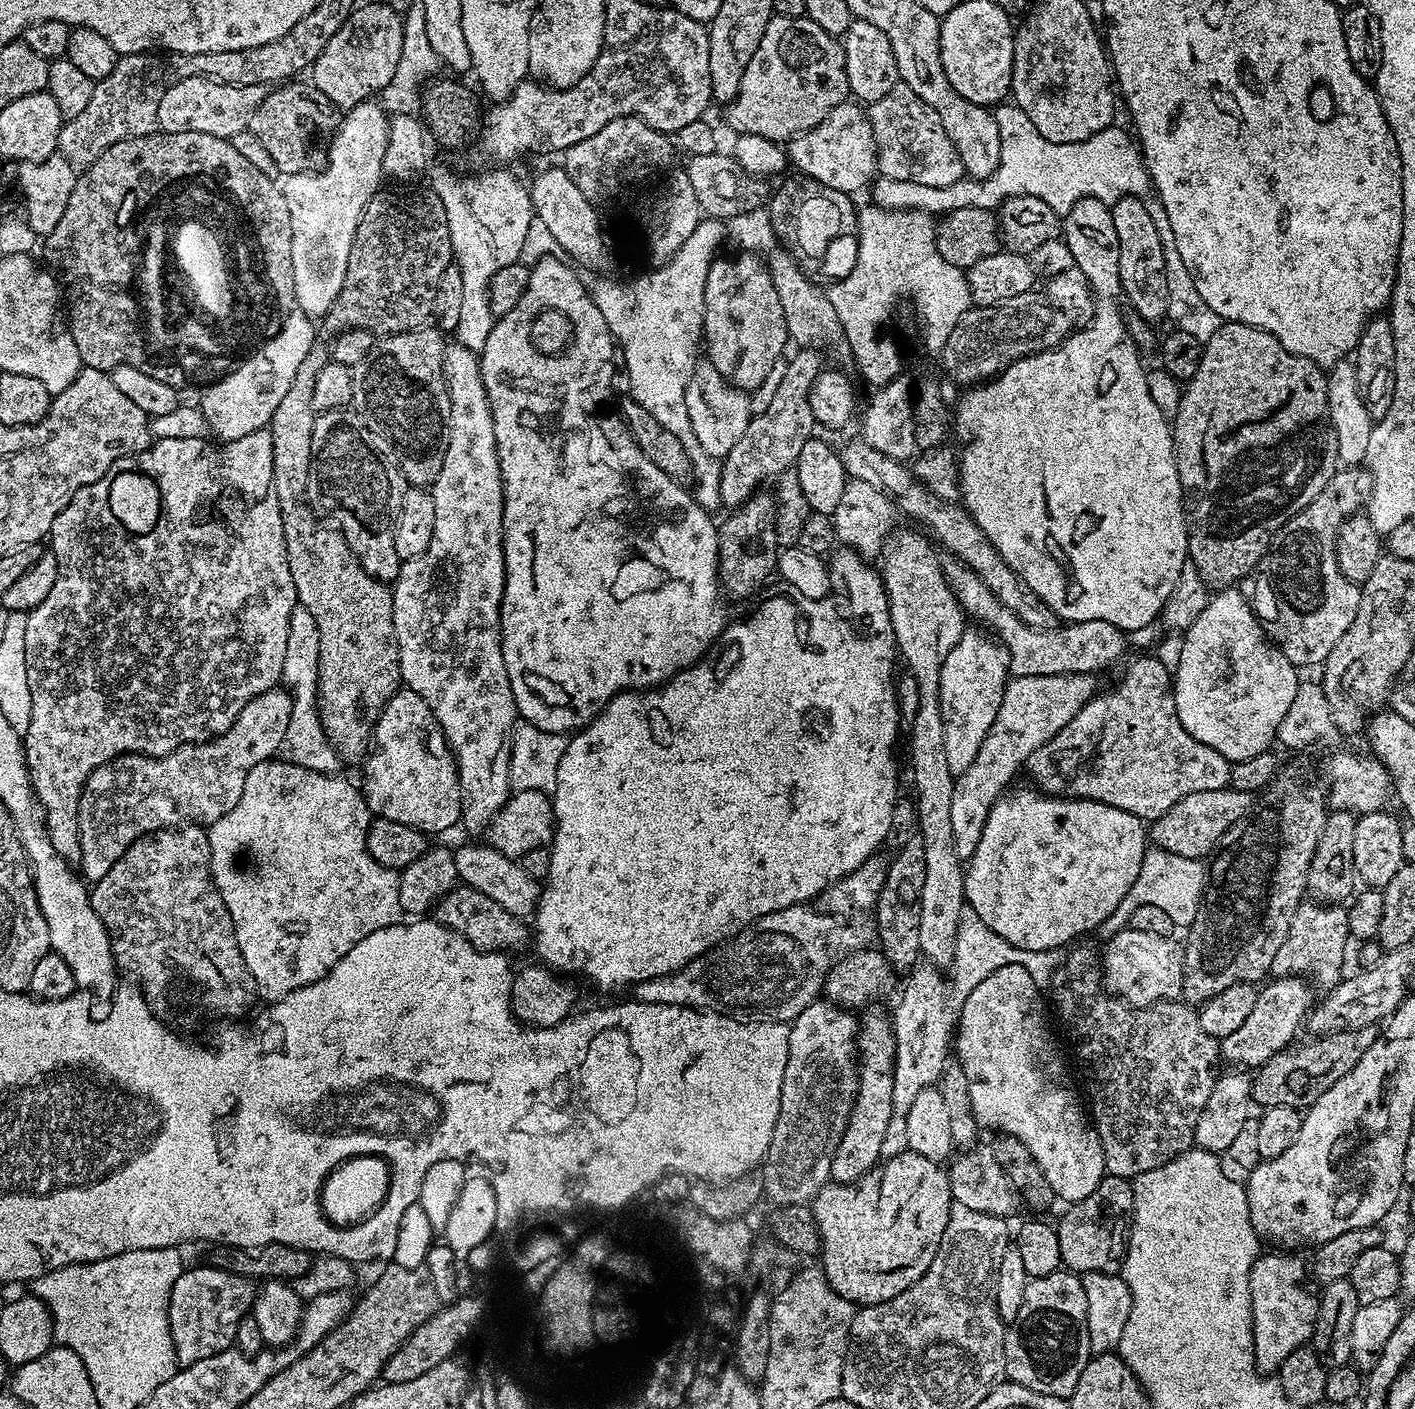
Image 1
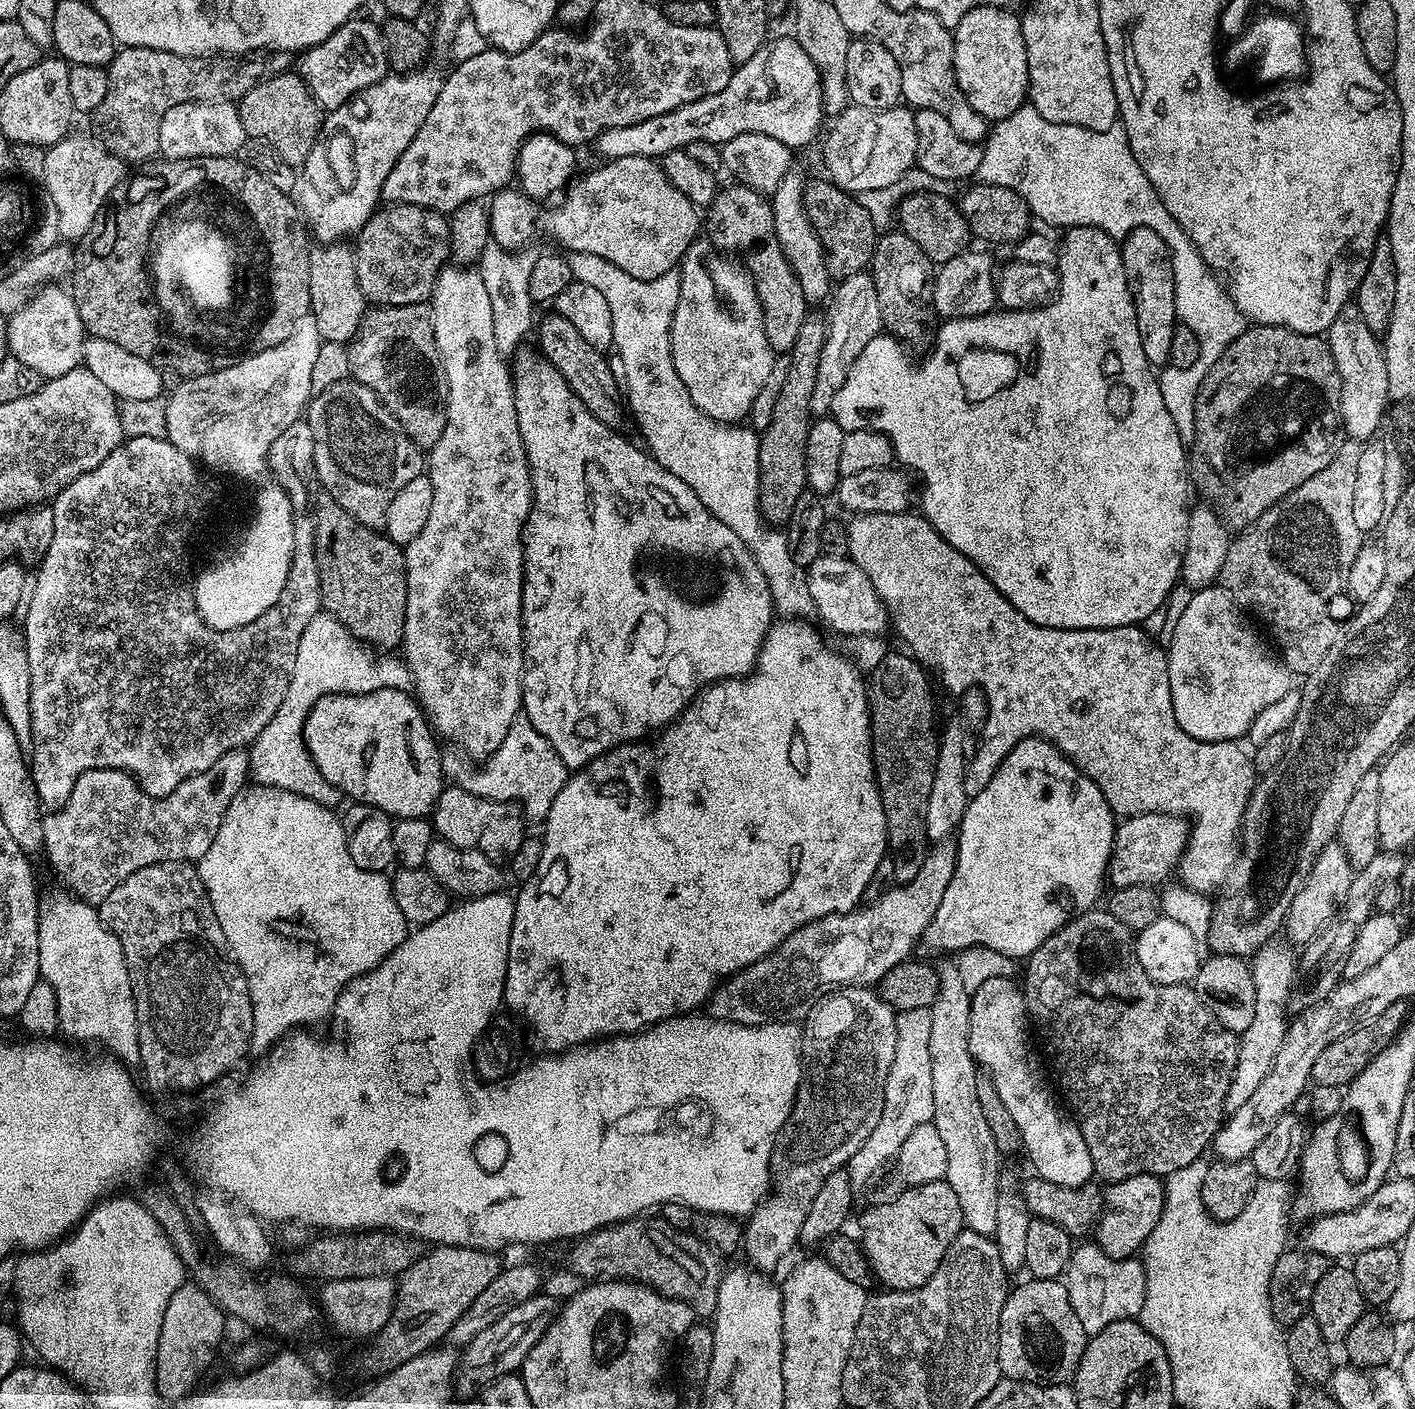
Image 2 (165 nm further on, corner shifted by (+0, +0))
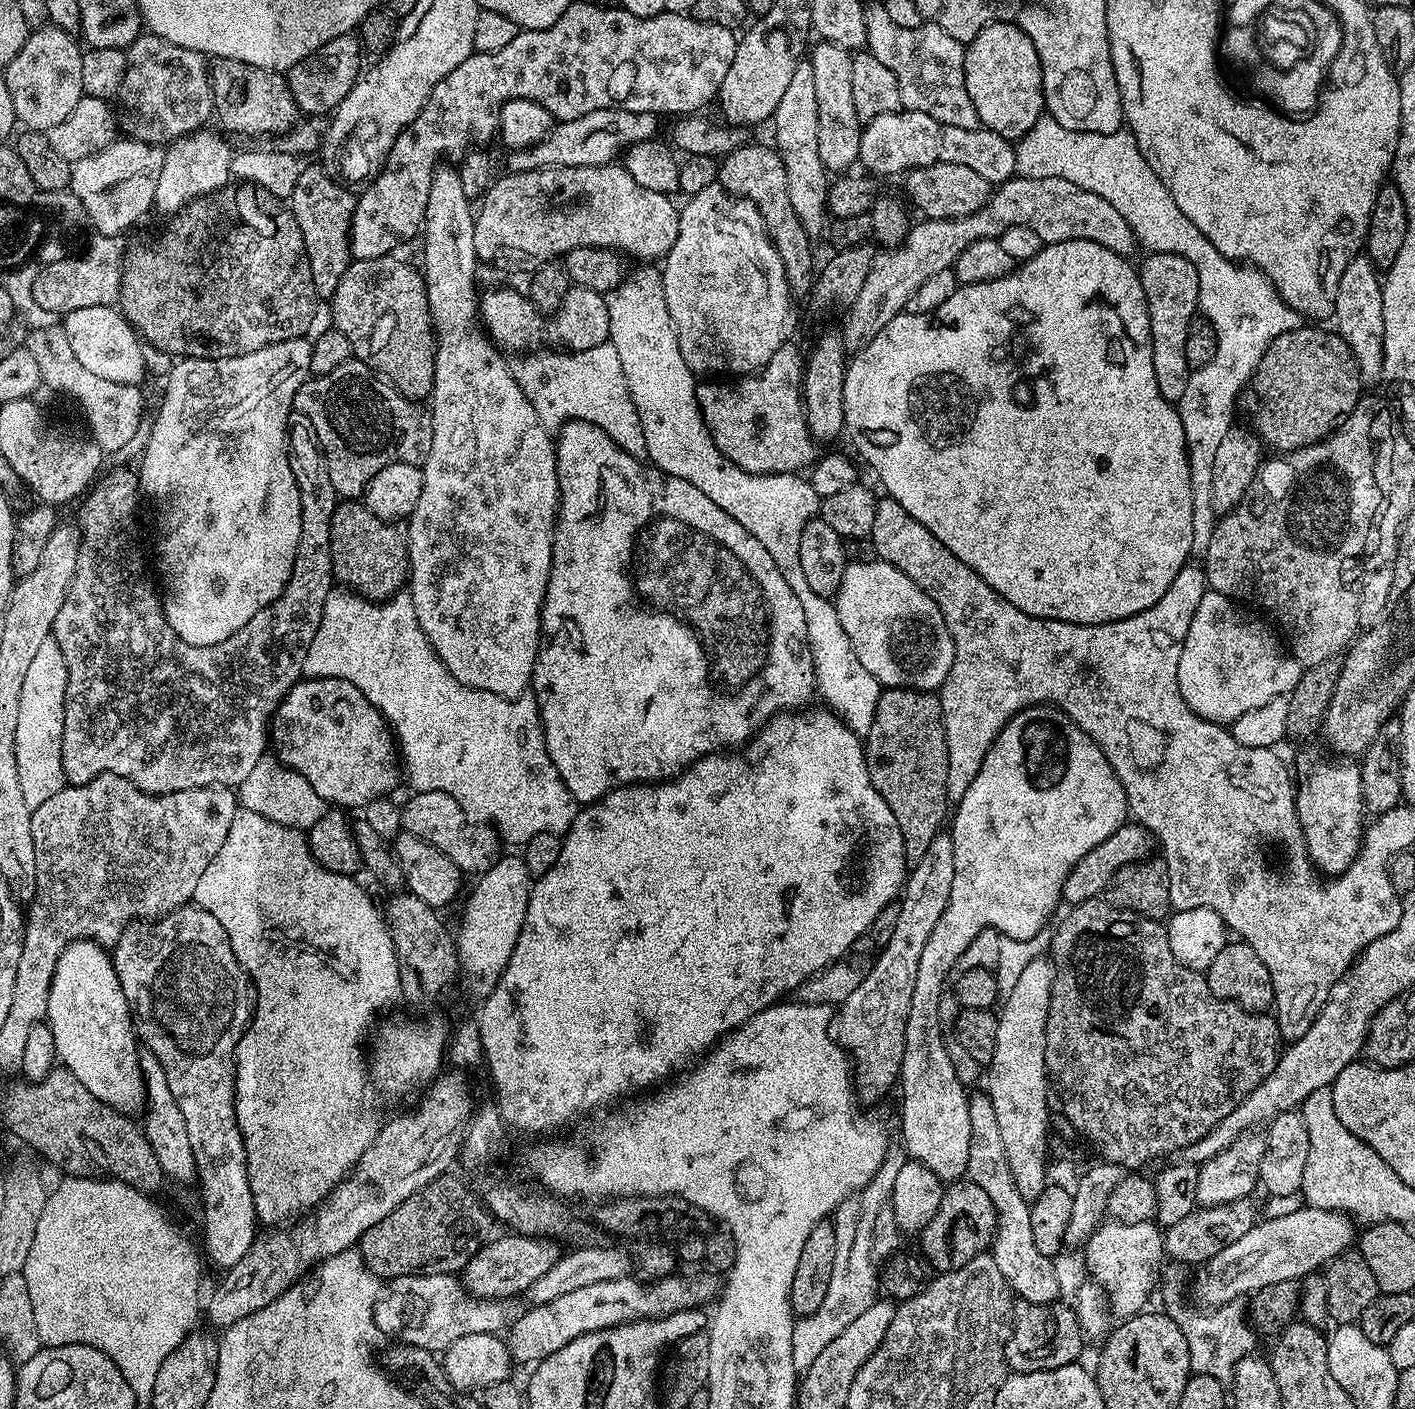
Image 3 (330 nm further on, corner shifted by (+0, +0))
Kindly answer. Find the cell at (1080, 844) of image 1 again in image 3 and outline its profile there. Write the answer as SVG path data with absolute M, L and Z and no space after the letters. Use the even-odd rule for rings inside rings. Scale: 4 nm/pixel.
M1051 706L1024 708L1017 716L1010 718L1008 725L994 738L989 752L982 759L981 769L975 775L974 782L971 782L969 790L955 805L954 815L950 820L950 826L952 822L950 835L954 846L954 886L950 886L950 902L946 902L946 910L942 910L942 918L938 918L938 922L934 922L934 930L930 930L930 938L926 938L926 946L922 946L922 958L918 961L918 976L914 978L914 994L910 994L910 1010L906 1018L904 1053L902 1054L902 1066L900 1067L898 1081L900 1136L904 1139L905 1148L903 1148L903 1151L909 1161L921 1164L926 1170L933 1172L941 1182L959 1181L967 1173L968 1154L970 1152L970 1112L968 1110L966 1085L960 1081L958 1074L954 1074L954 1064L950 1062L946 1039L944 1040L946 1028L940 1022L938 1016L938 1002L941 993L946 988L944 983L948 980L948 971L959 965L960 956L974 942L975 936L987 928L993 928L994 931L1000 933L1001 937L1009 936L1015 940L1034 938L1034 934L1045 931L1049 927L1048 919L1052 915L1054 915L1053 917L1057 915L1056 907L1061 907L1064 883L1070 874L1070 870L1074 870L1076 863L1082 858L1086 858L1086 854L1090 854L1090 850L1094 850L1094 846L1098 846L1098 842L1106 842L1106 838L1110 838L1110 834L1114 834L1114 830L1121 828L1129 819L1129 816L1126 790L1122 786L1118 774L1114 774L1106 754L1102 754L1100 747L1074 721L1065 716L1060 709Z

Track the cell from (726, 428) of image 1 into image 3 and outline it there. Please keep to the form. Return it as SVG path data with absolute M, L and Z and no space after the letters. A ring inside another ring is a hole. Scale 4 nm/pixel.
M718 182L703 187L698 194L687 197L680 208L680 221L678 222L678 238L674 238L674 246L670 246L667 256L663 257L662 275L664 278L664 293L666 294L666 310L670 310L670 322L678 338L678 350L682 350L682 358L686 358L686 366L690 366L693 374L700 372L733 372L733 377L743 378L766 366L782 345L789 343L796 332L796 308L792 291L788 289L786 270L782 266L782 258L778 258L778 250L773 246L768 236L768 227L762 222L762 214L752 201L742 196L732 196Z

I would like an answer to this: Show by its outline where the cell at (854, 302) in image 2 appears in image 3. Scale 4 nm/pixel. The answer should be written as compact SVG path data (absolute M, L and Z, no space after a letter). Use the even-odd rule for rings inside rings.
M1016 176L999 185L986 206L974 214L950 220L924 218L919 222L921 224L913 223L909 227L908 237L897 248L877 251L874 266L870 266L862 290L858 290L858 298L846 312L848 321L842 327L845 349L859 350L874 342L876 335L907 309L909 298L926 278L938 274L938 270L951 268L958 254L962 254L972 242L995 240L1010 230L1010 226L1030 226L1044 244L1093 240L1098 246L1106 246L1125 258L1131 257L1131 252L1138 248L1136 235L1130 230L1126 218L1122 218L1106 198L1098 198L1098 194L1090 194L1090 190L1082 190L1082 186L1074 186L1074 182L1066 178Z

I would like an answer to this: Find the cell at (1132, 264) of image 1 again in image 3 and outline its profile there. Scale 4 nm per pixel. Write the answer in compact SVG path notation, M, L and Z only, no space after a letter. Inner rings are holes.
M1154 252L1145 255L1145 260L1138 264L1142 290L1146 294L1146 306L1150 318L1150 334L1152 335L1152 357L1154 358L1154 378L1158 378L1158 390L1162 390L1162 398L1179 402L1182 394L1186 394L1186 382L1190 375L1186 358L1186 334L1190 330L1190 322L1198 315L1198 270L1186 262L1178 254Z

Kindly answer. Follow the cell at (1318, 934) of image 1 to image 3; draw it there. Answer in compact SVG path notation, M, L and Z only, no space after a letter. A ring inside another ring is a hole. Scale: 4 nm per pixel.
M1312 748L1301 754L1295 768L1298 773L1296 813L1306 838L1308 856L1317 873L1335 878L1341 876L1360 853L1366 831L1366 809L1359 763L1328 756Z

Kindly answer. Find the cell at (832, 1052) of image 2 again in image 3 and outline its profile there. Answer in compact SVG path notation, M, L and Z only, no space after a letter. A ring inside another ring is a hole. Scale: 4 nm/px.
M941 834L930 842L922 862L911 865L907 873L898 897L900 909L880 957L869 972L863 973L860 985L835 1009L834 1039L852 1061L856 1094L865 1105L878 1103L891 1088L893 1091L897 1087L918 961L930 930L934 930L934 922L942 918L942 910L950 902L950 886L954 886L954 846L951 835Z

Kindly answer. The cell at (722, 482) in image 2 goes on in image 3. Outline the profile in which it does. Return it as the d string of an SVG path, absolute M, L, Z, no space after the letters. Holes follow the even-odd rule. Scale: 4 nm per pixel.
M644 268L624 279L607 297L610 314L610 330L608 340L618 350L618 359L622 362L622 374L626 374L626 386L630 390L630 398L638 410L638 418L642 422L642 434L646 434L647 459L655 467L662 469L674 478L682 478L682 482L690 482L690 486L698 486L714 506L722 506L738 526L746 526L766 551L774 558L774 566L786 578L786 586L794 590L794 598L802 606L802 614L806 618L806 638L812 651L814 674L818 685L819 699L824 699L827 707L835 712L840 721L855 736L861 738L868 735L870 722L874 722L874 710L878 706L878 698L882 685L876 681L874 674L869 674L858 662L858 654L854 654L854 646L850 646L850 637L838 618L835 603L822 594L814 594L806 578L802 575L802 562L798 558L798 545L802 542L802 530L806 522L817 519L822 497L814 490L811 479L794 472L779 472L773 476L755 476L730 462L718 450L714 438L704 421L700 403L696 397L697 377L686 366L686 358L682 358L682 350L678 350L678 338L674 326L670 322L670 310L666 310L666 294L664 278L659 271Z

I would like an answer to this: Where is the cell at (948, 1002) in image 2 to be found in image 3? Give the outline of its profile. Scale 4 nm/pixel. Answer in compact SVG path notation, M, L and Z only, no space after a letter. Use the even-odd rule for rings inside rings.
M986 1094L968 1096L970 1112L970 1152L967 1179L982 1186L996 1211L996 1234L992 1238L990 1255L998 1262L1002 1278L1012 1287L1013 1293L1026 1304L1055 1304L1061 1299L1060 1276L1056 1273L1053 1257L1038 1254L1034 1246L1034 1229L1030 1227L1030 1204L1014 1186L1006 1150L1002 1147L1002 1134L998 1131L998 1118Z

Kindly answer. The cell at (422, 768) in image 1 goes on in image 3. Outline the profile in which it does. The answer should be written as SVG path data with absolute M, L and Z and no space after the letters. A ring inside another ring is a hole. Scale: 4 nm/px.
M315 678L301 679L294 687L284 695L283 700L276 708L276 712L272 715L270 721L270 740L276 744L275 755L281 764L286 768L292 768L302 778L306 778L306 782L310 782L310 786L314 786L315 792L321 796L330 806L335 806L340 810L349 810L348 808L363 809L365 805L374 802L376 799L382 799L392 794L396 788L396 783L402 780L402 764L398 759L398 745L394 739L394 733L388 726L387 720L384 719L382 713L371 704L370 701L362 694L362 690L358 690L358 686L354 686L354 682L346 682L342 678Z

